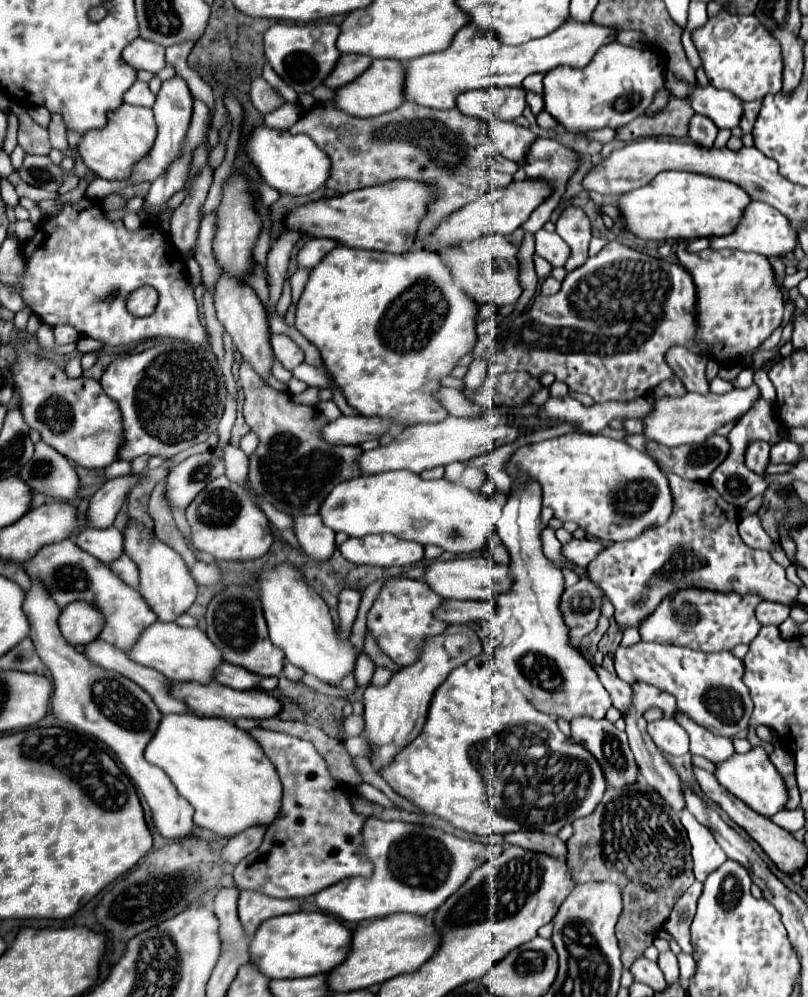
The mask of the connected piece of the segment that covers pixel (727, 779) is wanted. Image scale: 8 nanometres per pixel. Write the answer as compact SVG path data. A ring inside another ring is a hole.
M755 746L747 754L735 754L727 762L715 764L715 766L717 766L717 774L715 776L721 782L721 786L725 786L731 794L735 794L739 800L743 800L757 814L763 814L763 816L771 818L773 814L777 814L777 812L781 812L785 808L785 804L789 800L789 792L787 792L785 780L777 772L777 768L771 764L769 754L765 752L763 746Z

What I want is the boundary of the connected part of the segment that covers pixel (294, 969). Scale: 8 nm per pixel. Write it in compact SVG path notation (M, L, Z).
M295 912L285 916L275 916L265 920L251 944L249 954L251 962L270 979L293 979L325 974L339 966L345 960L345 954L351 944L351 932L321 912Z

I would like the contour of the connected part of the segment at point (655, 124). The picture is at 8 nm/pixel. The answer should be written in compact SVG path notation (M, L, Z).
M669 94L667 106L653 116L639 116L627 126L615 130L615 140L631 142L641 136L675 136L685 138L689 132L689 120L693 116L689 98L675 98Z

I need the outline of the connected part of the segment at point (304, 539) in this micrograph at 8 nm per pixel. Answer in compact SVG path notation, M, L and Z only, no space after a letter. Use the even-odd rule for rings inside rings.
M319 514L295 518L295 536L303 552L315 562L327 562L335 550L335 532L323 524Z

